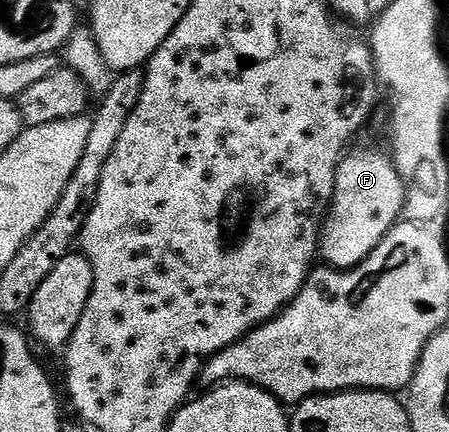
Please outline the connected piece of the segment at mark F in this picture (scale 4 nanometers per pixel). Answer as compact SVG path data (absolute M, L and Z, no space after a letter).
M353 151L343 154L342 161L338 164L334 198L330 201L330 209L322 224L320 236L321 262L339 271L349 271L367 259L372 249L376 249L376 245L380 245L382 238L394 228L395 223L399 222L401 215L398 214L406 203L407 184L387 152L385 155L382 151Z

